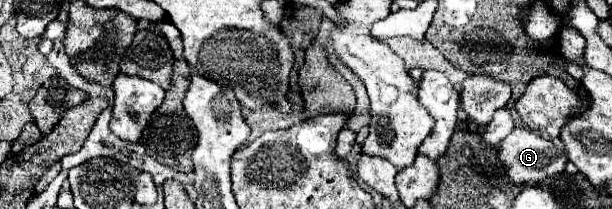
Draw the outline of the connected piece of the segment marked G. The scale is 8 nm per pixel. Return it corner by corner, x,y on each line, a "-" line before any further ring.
515,128
499,146
499,160
505,166
505,172
513,184
527,184
527,182
539,182
551,174
563,172
565,164
569,162
567,154
557,148
553,140
547,140
533,130

